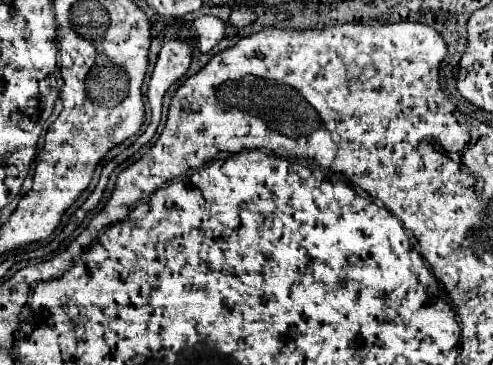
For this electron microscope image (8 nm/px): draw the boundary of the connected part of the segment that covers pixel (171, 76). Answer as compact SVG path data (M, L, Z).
M170 41L160 49L156 67L152 71L150 77L150 85L148 85L148 103L150 103L150 111L152 111L152 121L146 127L146 131L138 137L136 143L132 143L124 153L120 153L118 157L114 157L110 163L106 163L102 167L102 175L100 175L100 183L96 187L96 205L104 193L104 183L108 181L110 171L114 169L114 165L118 165L120 161L124 161L126 157L130 157L134 151L138 151L144 143L148 143L152 139L152 135L156 133L156 127L160 123L160 111L162 111L162 99L166 95L166 91L170 89L170 85L174 85L186 71L190 65L190 55L192 55L192 47L188 43L182 41Z

